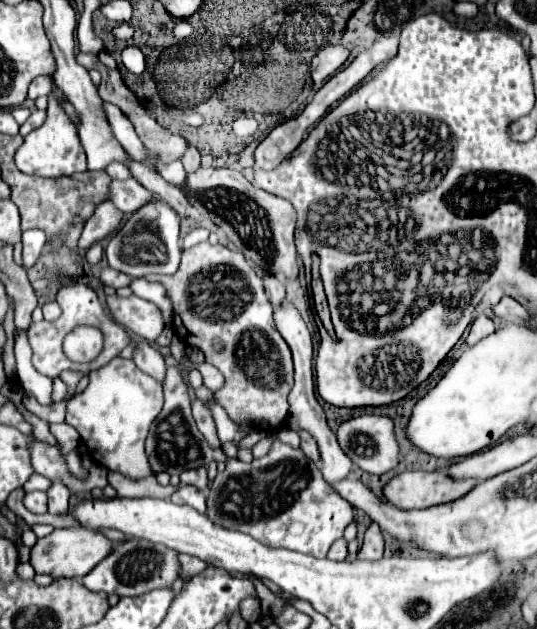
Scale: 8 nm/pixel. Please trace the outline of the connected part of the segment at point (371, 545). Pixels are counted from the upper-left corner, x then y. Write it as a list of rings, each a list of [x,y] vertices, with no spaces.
[[[371,522],[365,532],[365,540],[363,540],[363,546],[361,546],[357,558],[379,560],[381,556],[383,556],[383,534],[381,534],[379,526],[375,522]]]

